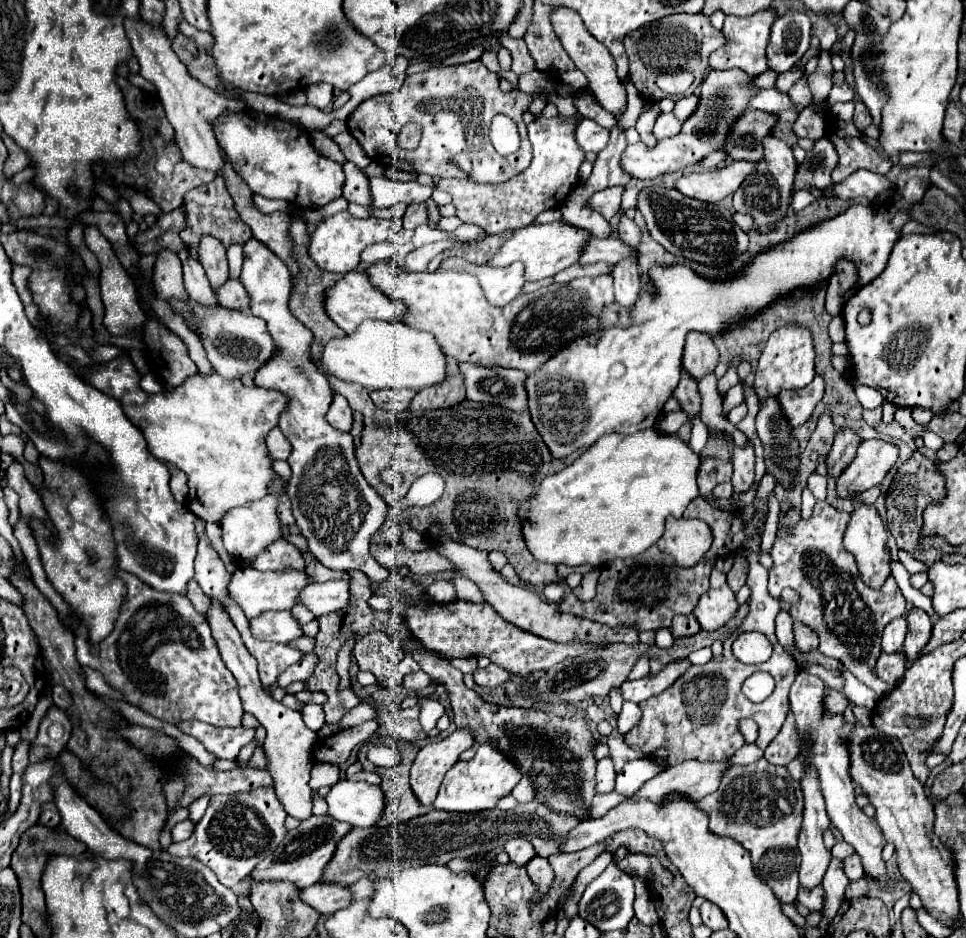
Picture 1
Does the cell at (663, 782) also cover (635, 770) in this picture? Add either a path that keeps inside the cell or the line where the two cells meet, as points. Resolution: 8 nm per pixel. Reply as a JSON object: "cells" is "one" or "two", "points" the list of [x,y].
{"cells":"two","points":[[636,795],[646,781],[656,777],[667,766]]}

